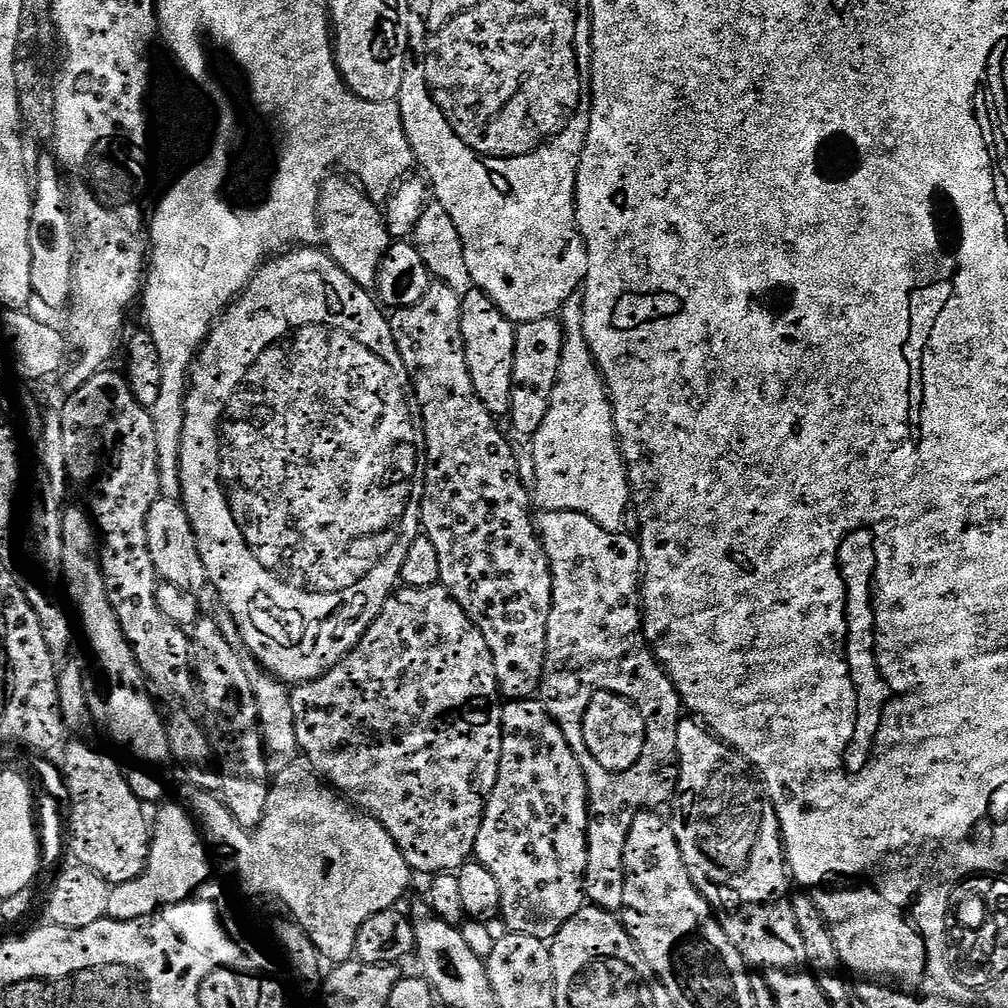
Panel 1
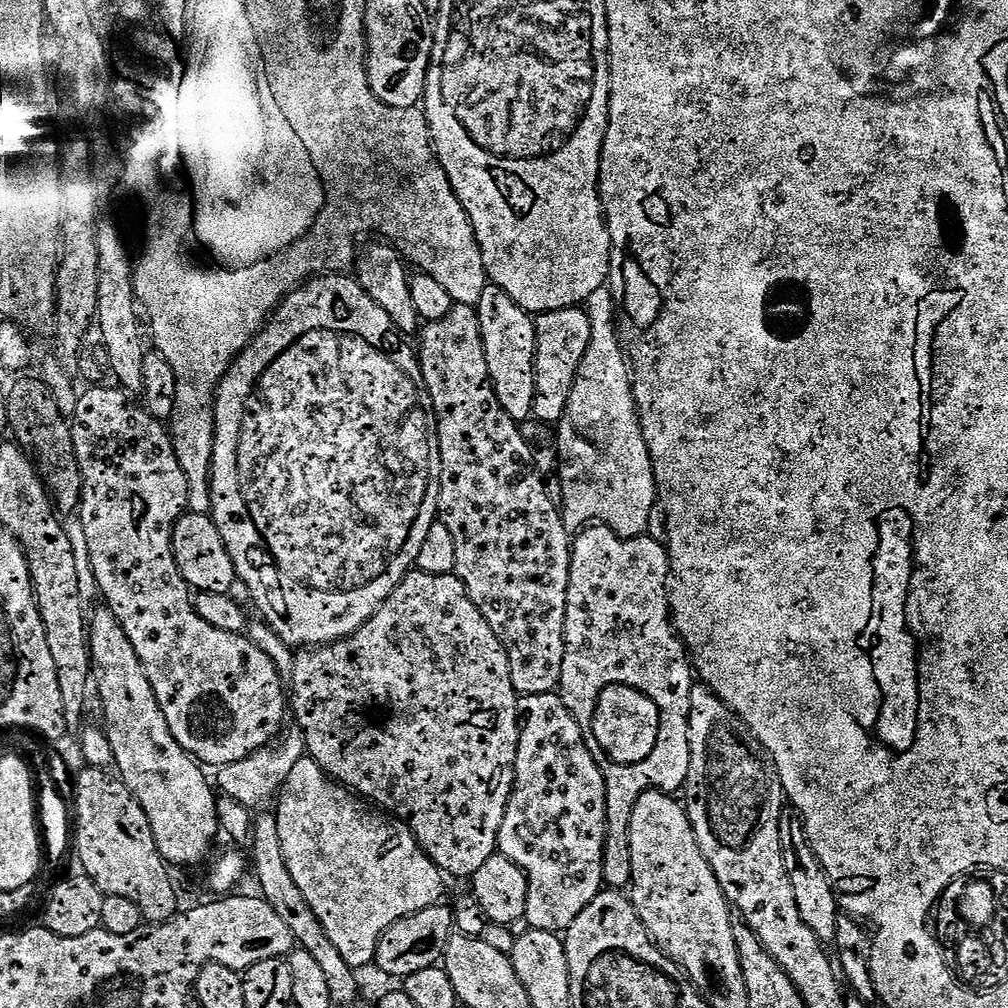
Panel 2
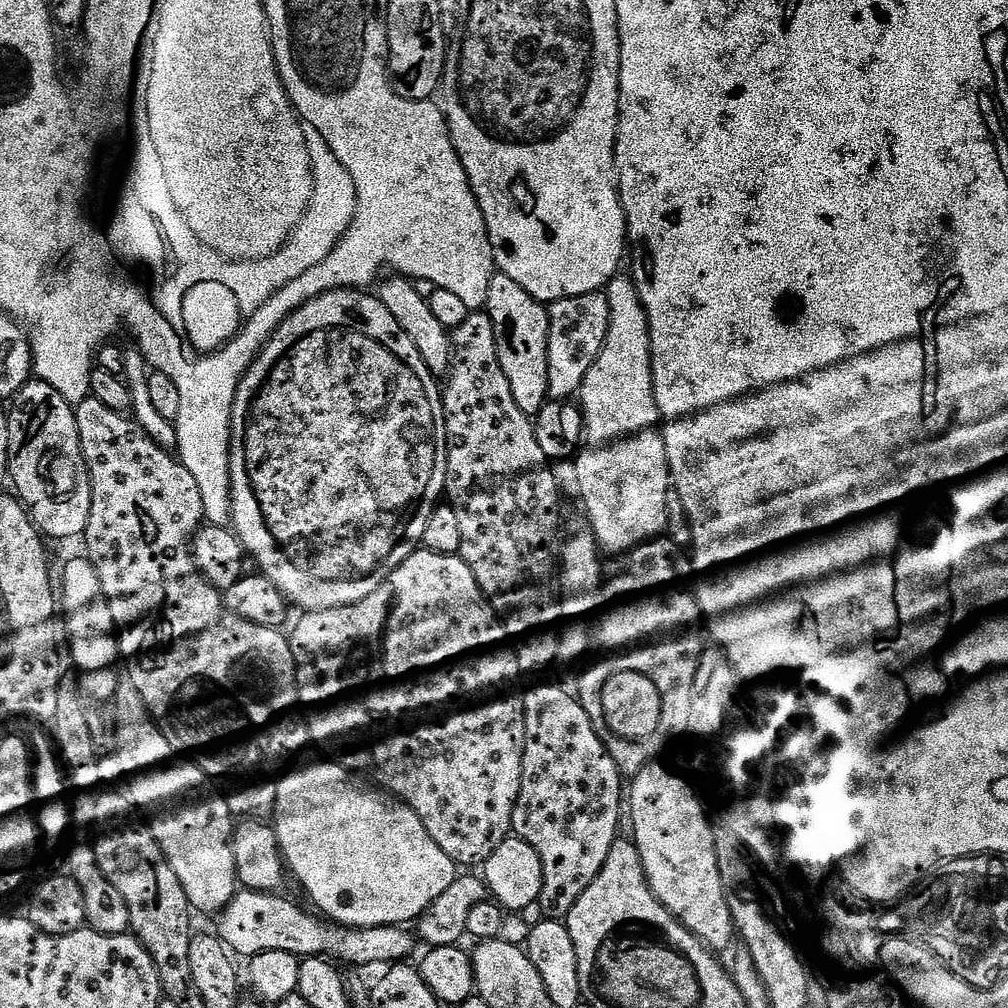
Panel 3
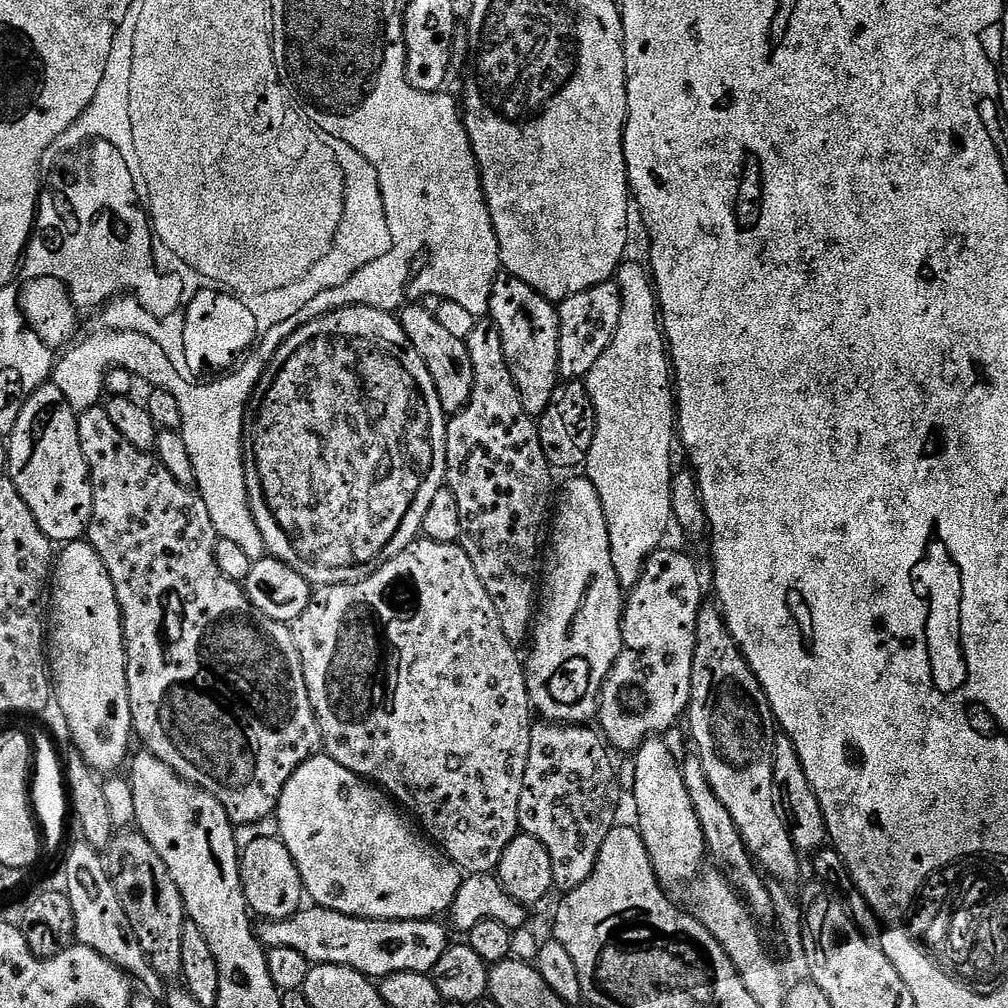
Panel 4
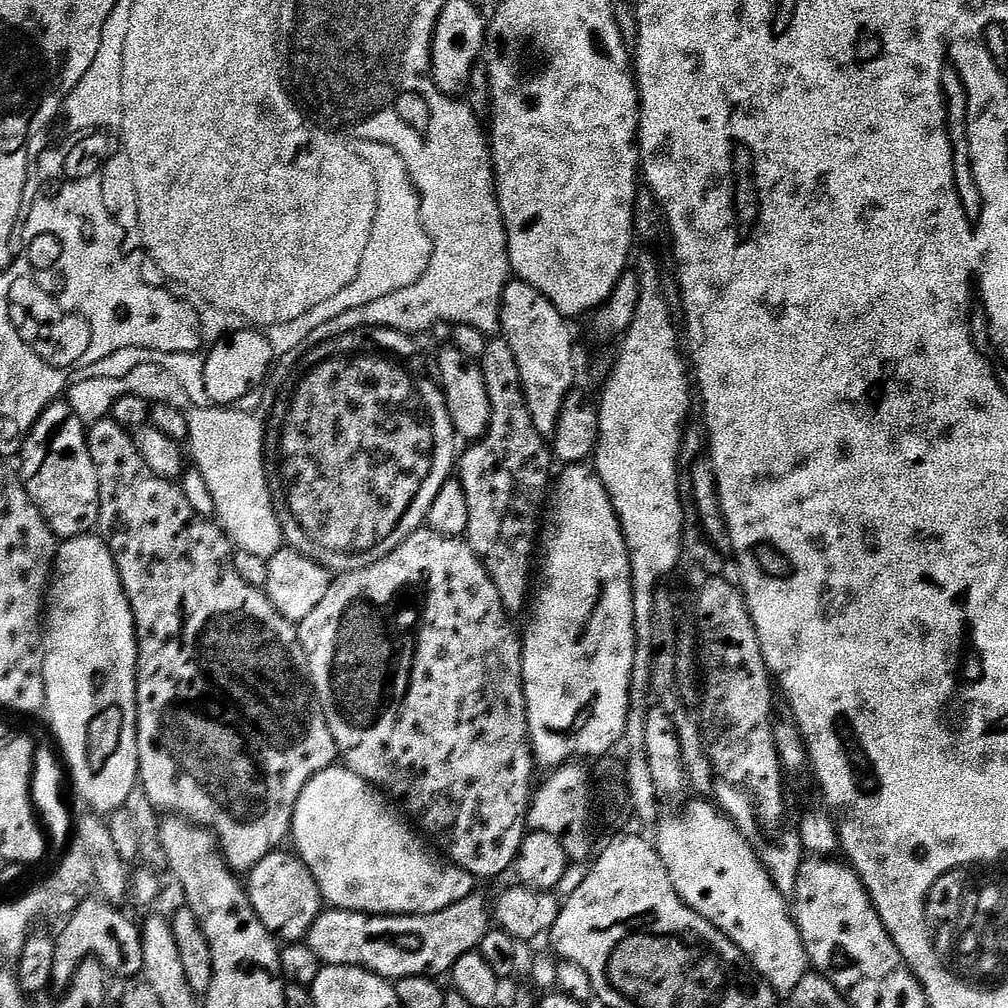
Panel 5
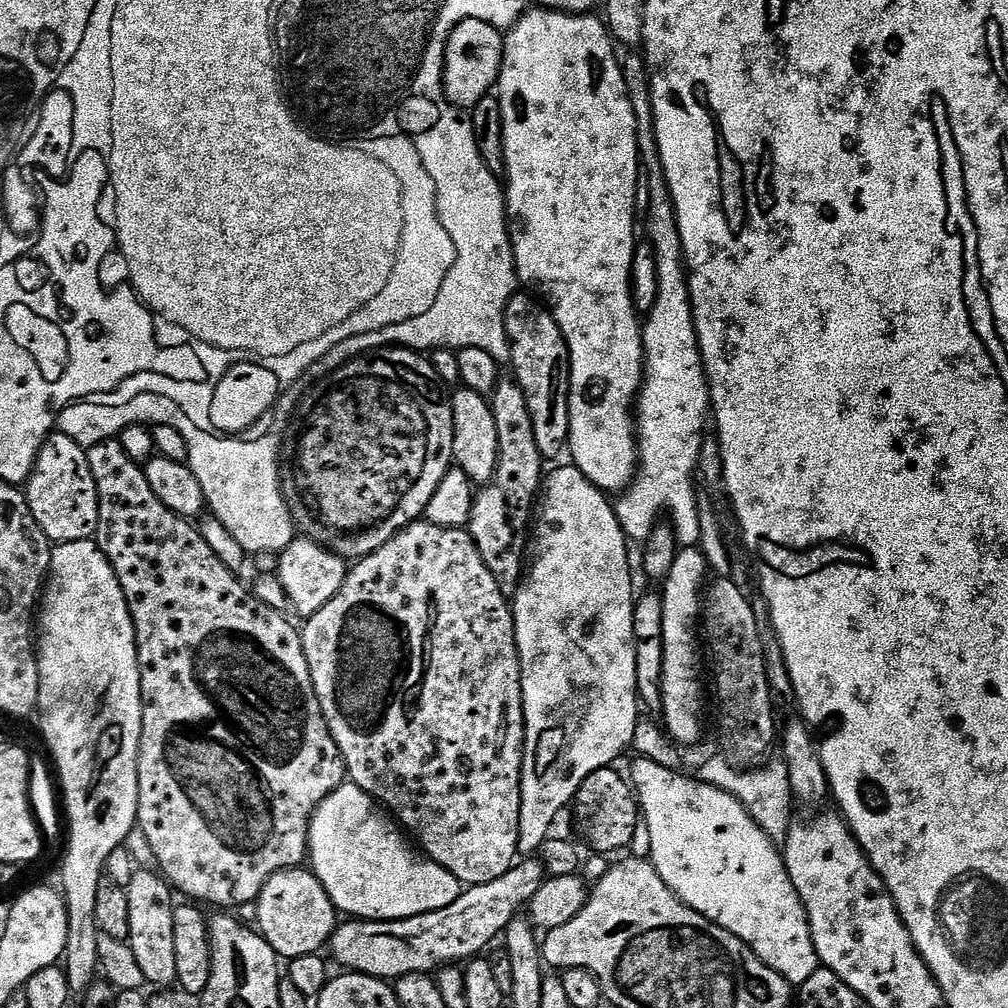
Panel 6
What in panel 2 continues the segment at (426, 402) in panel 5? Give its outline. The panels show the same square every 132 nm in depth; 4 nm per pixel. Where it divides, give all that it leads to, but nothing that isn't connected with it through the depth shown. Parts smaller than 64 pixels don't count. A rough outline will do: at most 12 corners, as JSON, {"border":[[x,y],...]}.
{"border":[[348,274],[293,288],[216,392],[212,511],[292,590],[289,646],[357,632],[440,507],[421,367]]}

